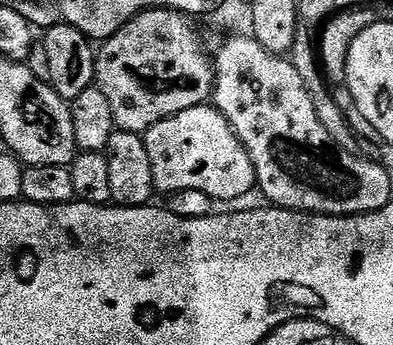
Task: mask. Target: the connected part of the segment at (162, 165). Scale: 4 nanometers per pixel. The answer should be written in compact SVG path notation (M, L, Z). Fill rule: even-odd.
M205 103L190 111L182 111L142 134L146 155L150 155L150 167L154 175L154 183L159 192L173 195L186 191L202 191L212 198L213 202L236 201L247 195L251 189L257 188L254 163L246 151L246 147L238 139L238 135L228 126L224 118L211 104Z

